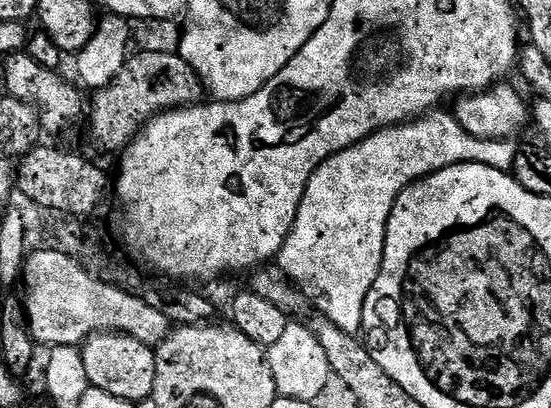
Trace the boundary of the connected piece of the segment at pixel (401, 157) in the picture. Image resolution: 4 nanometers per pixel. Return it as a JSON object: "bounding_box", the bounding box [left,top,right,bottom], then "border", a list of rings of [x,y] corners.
{"bounding_box":[276,110,516,334],"border":[[[435,110],[427,112],[425,116],[411,120],[405,124],[392,124],[388,128],[381,128],[378,132],[373,132],[368,138],[364,138],[359,144],[353,144],[348,150],[344,150],[340,154],[336,154],[332,158],[328,158],[317,170],[312,174],[312,178],[308,182],[308,186],[302,195],[302,201],[298,207],[298,213],[294,219],[292,230],[288,234],[288,238],[284,242],[284,246],[278,252],[276,257],[277,267],[282,269],[293,284],[296,284],[300,291],[310,299],[311,305],[321,315],[328,317],[333,324],[340,326],[340,330],[351,334],[362,332],[362,319],[364,318],[364,302],[368,298],[368,294],[372,290],[372,286],[378,277],[378,271],[382,265],[382,255],[384,254],[384,246],[386,245],[386,227],[388,226],[388,218],[392,214],[392,206],[396,202],[396,198],[407,186],[414,184],[418,180],[423,180],[426,176],[431,176],[433,172],[439,172],[445,168],[451,168],[457,164],[486,164],[490,168],[495,168],[501,172],[510,172],[514,166],[514,158],[516,148],[510,140],[481,140],[473,136],[460,126],[460,122],[449,112],[443,110]]]}

